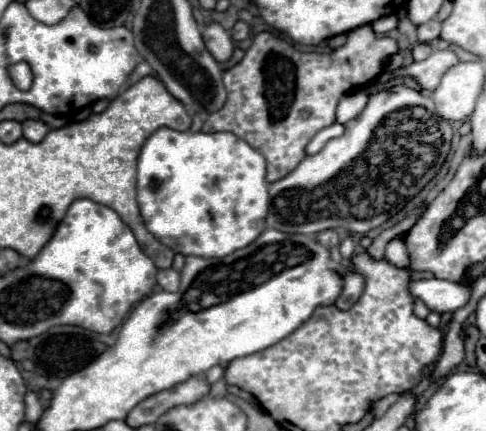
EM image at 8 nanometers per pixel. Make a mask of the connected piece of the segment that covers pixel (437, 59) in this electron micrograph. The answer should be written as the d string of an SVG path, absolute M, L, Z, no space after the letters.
M437 50L437 52L433 52L427 60L423 60L423 62L413 62L413 64L409 64L407 68L401 68L401 70L399 70L399 76L409 74L411 78L415 78L415 80L423 86L423 90L433 92L433 90L437 88L441 76L443 76L451 66L455 66L457 62L459 62L459 58L457 58L457 54L455 54L453 50Z

